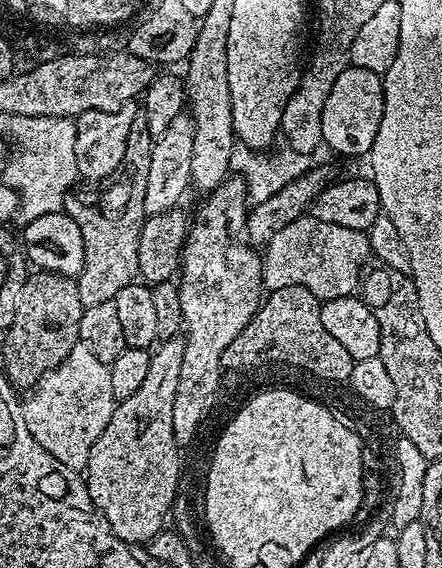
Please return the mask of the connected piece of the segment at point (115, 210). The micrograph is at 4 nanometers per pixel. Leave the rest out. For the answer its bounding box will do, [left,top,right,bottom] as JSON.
[65,113,152,307]

